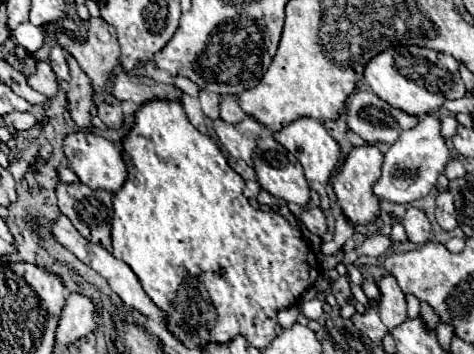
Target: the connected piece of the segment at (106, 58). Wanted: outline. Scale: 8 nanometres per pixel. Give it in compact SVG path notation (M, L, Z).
M91 18L87 22L85 42L79 42L65 32L57 32L57 42L79 62L83 72L89 76L95 96L101 96L101 92L107 90L111 72L119 64L121 56L115 28L103 20Z

